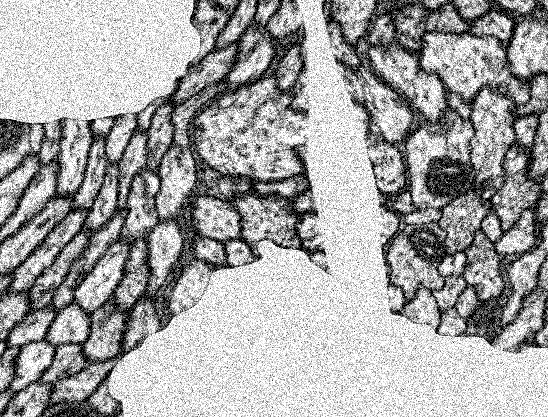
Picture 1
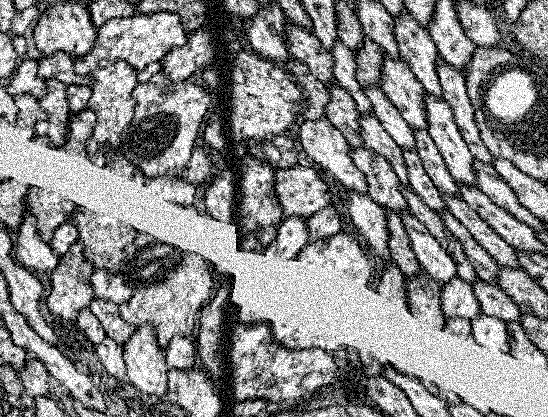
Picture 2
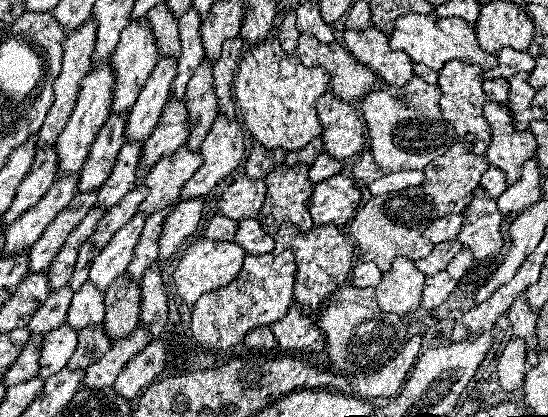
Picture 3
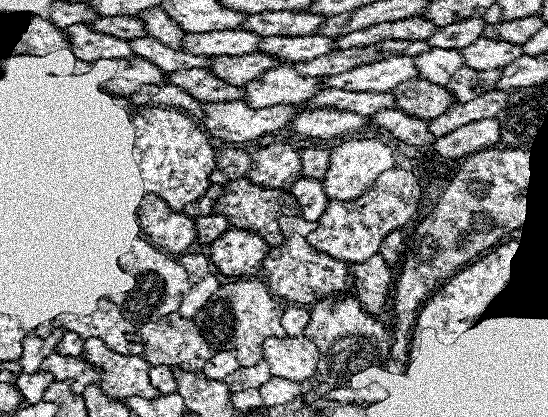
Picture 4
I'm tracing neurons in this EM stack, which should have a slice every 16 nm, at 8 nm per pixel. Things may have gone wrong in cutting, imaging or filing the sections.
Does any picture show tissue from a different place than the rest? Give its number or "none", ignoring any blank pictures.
none

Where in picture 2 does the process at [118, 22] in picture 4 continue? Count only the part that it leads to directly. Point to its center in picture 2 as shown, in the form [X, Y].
[352, 35]

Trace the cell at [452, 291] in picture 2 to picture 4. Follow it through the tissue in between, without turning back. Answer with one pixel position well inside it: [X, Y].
[439, 65]

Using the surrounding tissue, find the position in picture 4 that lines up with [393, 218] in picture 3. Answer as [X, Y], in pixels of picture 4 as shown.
[233, 314]

